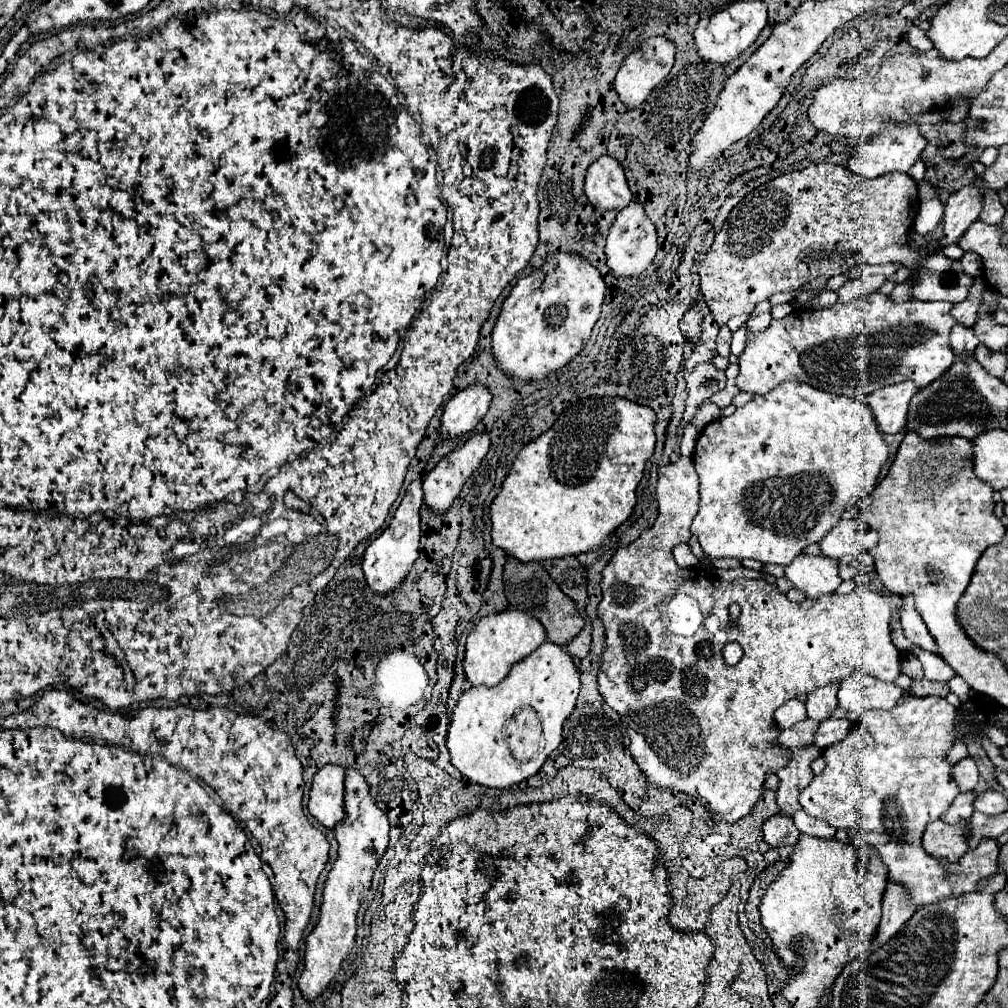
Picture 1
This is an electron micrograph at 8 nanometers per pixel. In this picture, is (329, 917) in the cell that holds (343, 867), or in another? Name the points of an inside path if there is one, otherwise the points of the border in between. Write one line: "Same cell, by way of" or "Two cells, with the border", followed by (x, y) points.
Same cell, by way of (341, 892)

